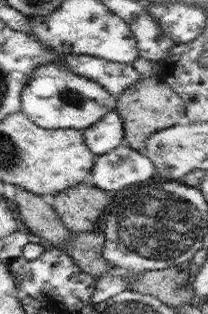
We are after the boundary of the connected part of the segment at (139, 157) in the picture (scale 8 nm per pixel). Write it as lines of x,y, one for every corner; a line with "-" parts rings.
121,145
98,155
90,174
97,188
107,190
113,196
122,194
131,184
156,177
153,162
144,152

